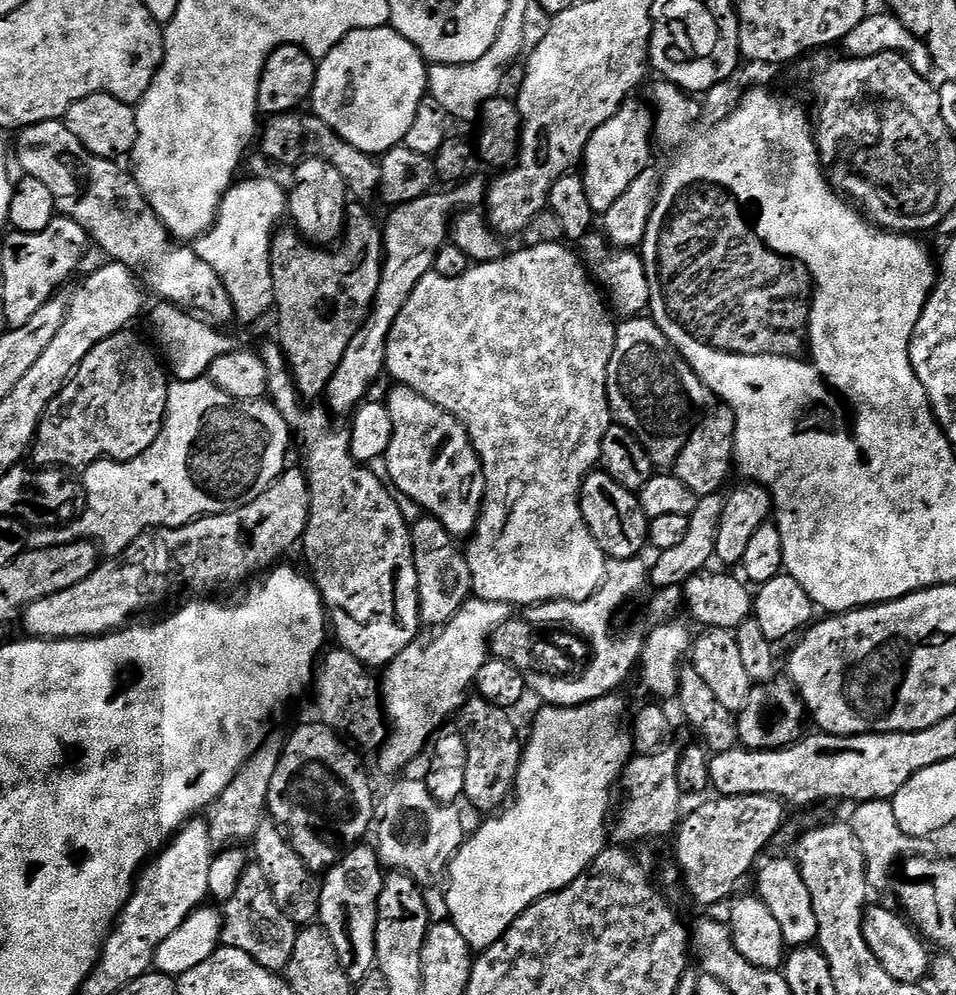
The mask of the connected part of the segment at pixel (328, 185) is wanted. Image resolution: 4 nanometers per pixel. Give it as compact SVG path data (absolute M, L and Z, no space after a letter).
M304 160L295 165L293 188L287 193L287 215L292 215L295 231L313 246L332 246L343 237L344 219L350 211L350 193L342 174L328 160Z

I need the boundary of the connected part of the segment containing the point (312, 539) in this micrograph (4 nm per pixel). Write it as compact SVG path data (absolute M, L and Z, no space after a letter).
M272 342L266 345L264 349L259 349L258 355L264 360L268 375L267 399L288 423L291 435L295 439L297 436L304 443L303 467L308 478L310 506L308 525L302 537L302 549L304 548L304 556L308 559L307 571L320 597L324 599L331 631L332 628L336 631L335 643L354 654L354 658L368 665L369 669L383 669L391 664L394 658L398 658L398 654L402 654L406 646L417 643L419 636L416 635L422 631L418 570L414 566L410 520L404 517L399 504L401 501L394 495L393 489L383 479L380 481L371 472L371 467L353 458L349 437L345 433L343 436L336 429L329 409L324 406L309 406L302 399L292 380L292 372L288 369L288 359L284 357L279 343Z

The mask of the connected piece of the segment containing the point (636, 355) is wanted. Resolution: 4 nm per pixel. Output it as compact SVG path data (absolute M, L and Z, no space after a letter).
M650 318L617 323L614 358L610 358L608 371L608 401L615 423L634 433L660 470L675 465L697 423L714 407L711 390Z

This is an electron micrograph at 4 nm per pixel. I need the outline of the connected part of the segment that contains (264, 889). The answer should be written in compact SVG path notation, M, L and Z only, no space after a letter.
M249 863L234 894L229 900L223 901L222 915L224 929L220 938L223 947L246 950L246 954L250 954L250 958L254 958L258 966L271 972L280 974L287 969L290 954L294 954L298 925L278 908L278 902L271 894L270 882L262 874L259 864Z

